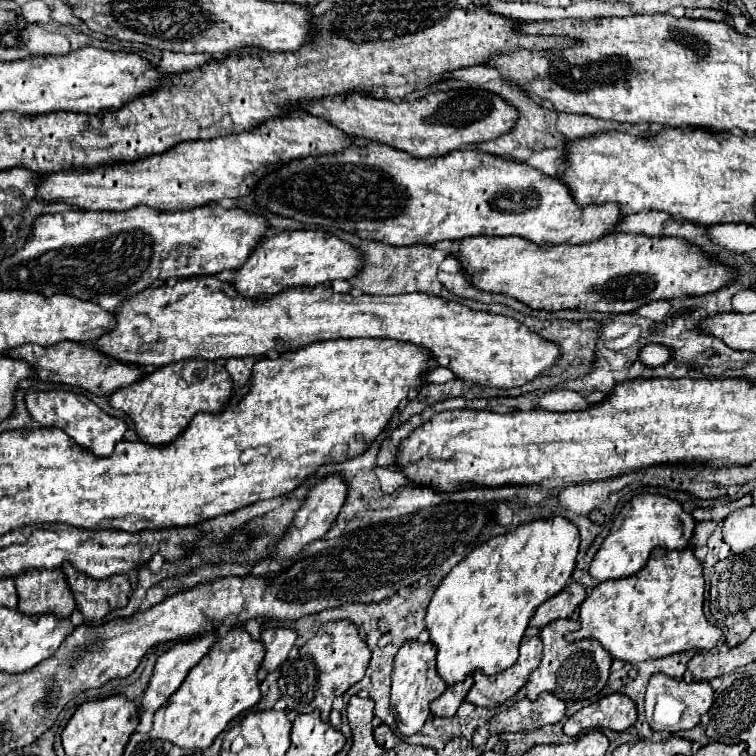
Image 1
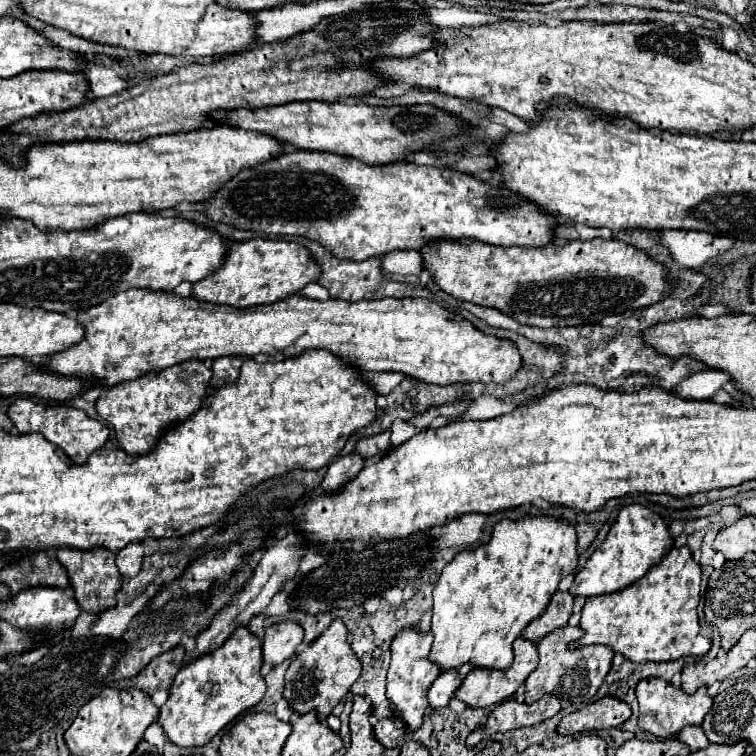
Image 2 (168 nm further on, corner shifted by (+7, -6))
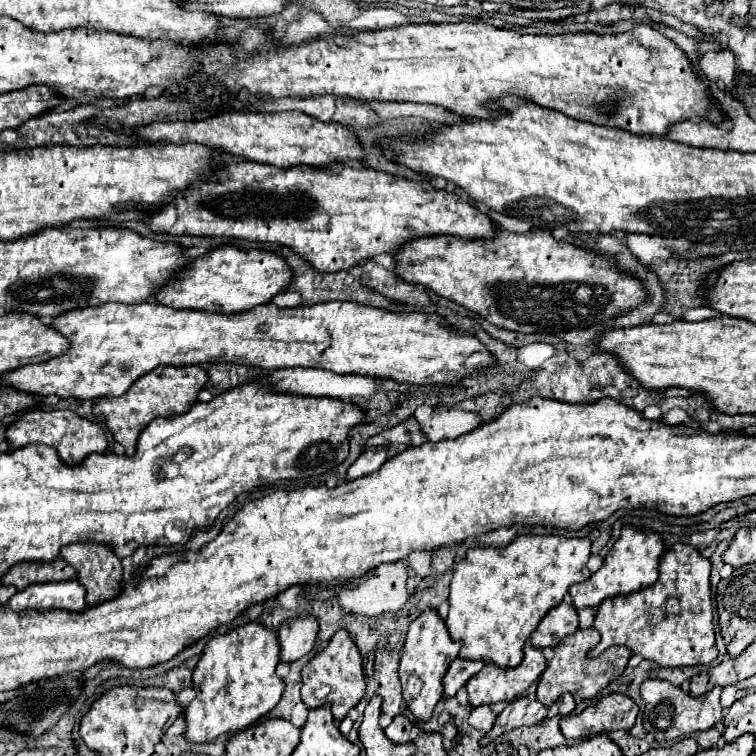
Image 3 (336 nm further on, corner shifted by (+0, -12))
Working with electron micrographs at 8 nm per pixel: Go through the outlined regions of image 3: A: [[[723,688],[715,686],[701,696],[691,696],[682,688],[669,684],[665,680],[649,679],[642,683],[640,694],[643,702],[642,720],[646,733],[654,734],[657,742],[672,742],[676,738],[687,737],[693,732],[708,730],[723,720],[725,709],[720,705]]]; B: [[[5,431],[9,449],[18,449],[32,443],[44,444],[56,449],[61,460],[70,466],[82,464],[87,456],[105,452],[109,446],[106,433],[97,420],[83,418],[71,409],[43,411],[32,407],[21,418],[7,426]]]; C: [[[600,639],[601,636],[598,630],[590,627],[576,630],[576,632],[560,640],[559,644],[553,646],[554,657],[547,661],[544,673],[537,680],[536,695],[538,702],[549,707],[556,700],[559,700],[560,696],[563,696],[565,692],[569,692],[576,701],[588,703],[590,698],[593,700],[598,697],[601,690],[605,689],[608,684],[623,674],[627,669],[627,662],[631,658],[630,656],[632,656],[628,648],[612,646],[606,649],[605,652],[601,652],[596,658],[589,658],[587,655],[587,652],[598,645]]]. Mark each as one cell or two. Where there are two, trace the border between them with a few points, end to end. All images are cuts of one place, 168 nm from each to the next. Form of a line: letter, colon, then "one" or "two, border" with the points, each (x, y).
A: one
B: one
C: one

